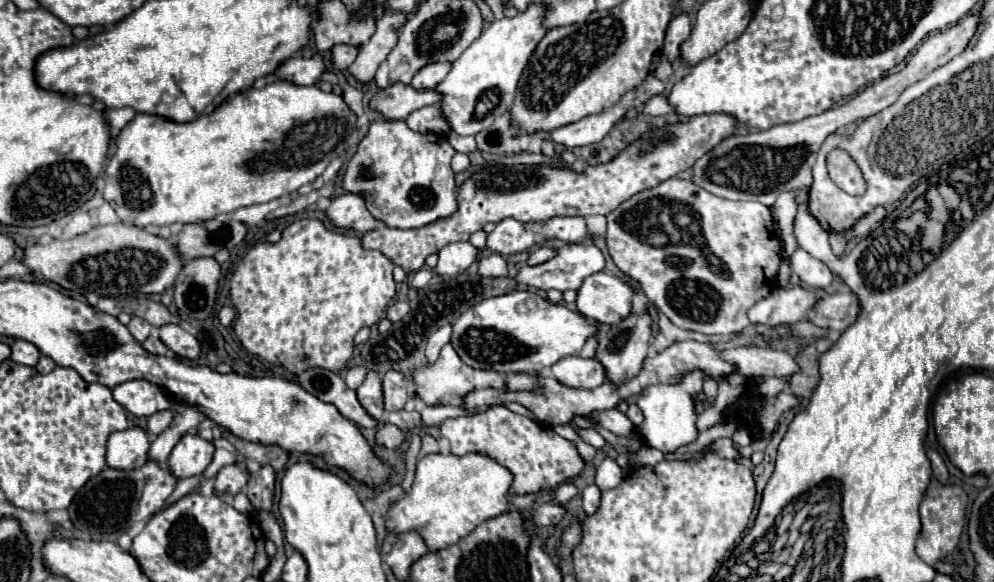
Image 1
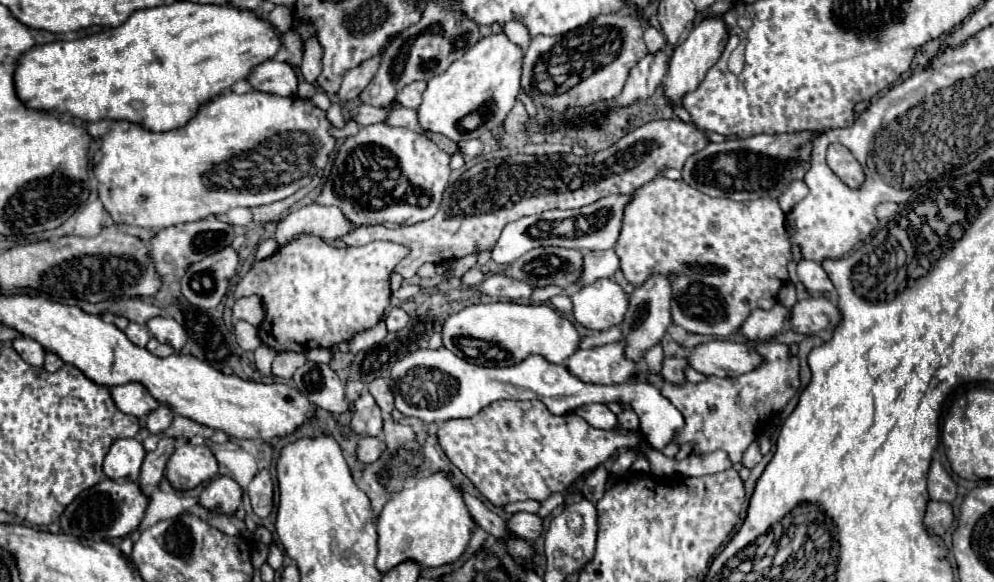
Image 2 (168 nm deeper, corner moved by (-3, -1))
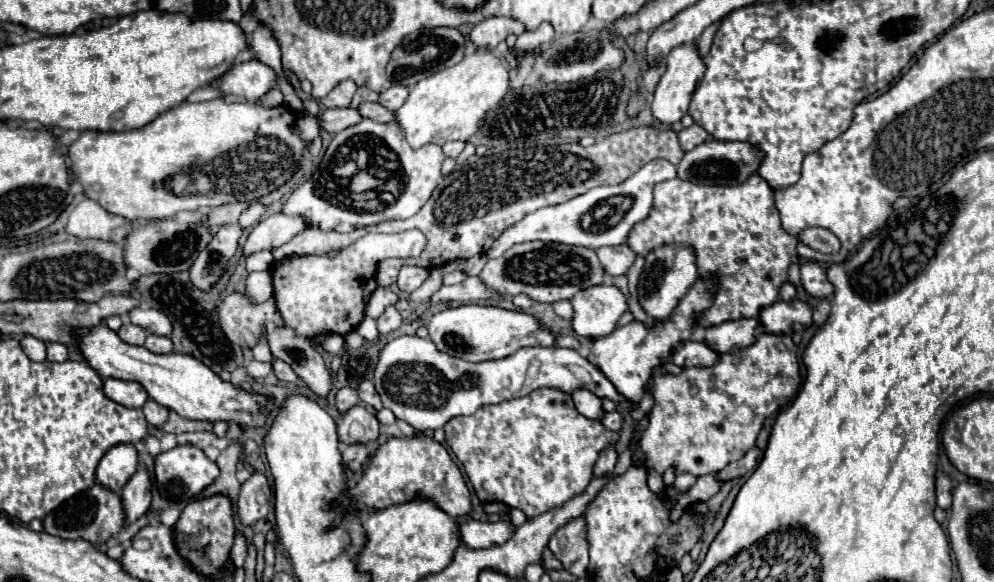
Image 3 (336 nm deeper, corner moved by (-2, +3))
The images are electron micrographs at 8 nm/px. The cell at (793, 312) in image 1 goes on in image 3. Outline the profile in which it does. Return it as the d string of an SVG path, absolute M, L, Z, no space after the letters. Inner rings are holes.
M740 318L740 320L730 320L720 326L710 326L706 328L704 342L712 346L718 354L726 352L736 352L748 348L756 338L754 332L760 326L756 318Z

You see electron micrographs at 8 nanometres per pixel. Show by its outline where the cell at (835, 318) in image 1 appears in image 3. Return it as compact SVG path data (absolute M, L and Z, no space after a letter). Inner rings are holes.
M778 300L760 312L760 326L768 334L790 334L802 332L812 326L812 308L800 300Z

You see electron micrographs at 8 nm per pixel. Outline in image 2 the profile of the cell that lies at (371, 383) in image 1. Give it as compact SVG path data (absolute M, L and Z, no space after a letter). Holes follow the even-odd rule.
M367 390L353 404L351 426L361 436L381 436L383 434L381 408L377 406L375 398Z

